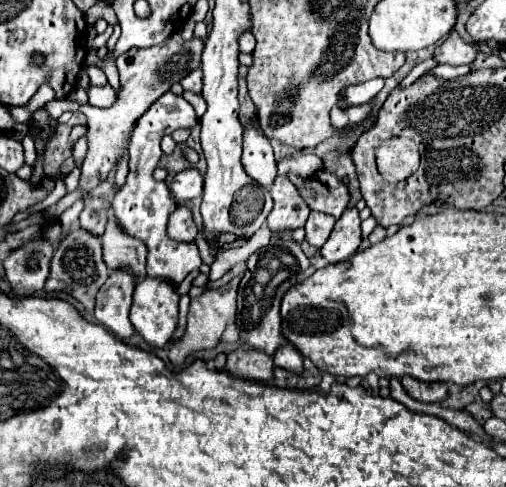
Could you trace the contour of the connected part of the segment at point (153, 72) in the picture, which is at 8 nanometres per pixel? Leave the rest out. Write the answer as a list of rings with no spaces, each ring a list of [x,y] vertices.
[[[174,31],[162,45],[154,45],[148,49],[138,49],[134,47],[132,51],[126,51],[124,55],[120,55],[116,59],[118,71],[120,71],[120,85],[122,91],[118,93],[118,101],[108,107],[108,109],[100,109],[100,107],[92,107],[92,105],[76,105],[72,101],[66,99],[54,99],[50,103],[46,103],[42,109],[48,111],[48,115],[53,118],[59,118],[64,111],[78,111],[84,109],[86,117],[88,117],[88,153],[86,159],[82,163],[82,177],[80,177],[80,189],[90,191],[92,187],[96,187],[102,179],[106,179],[106,175],[110,173],[112,165],[116,163],[116,159],[120,159],[122,149],[126,147],[130,133],[134,129],[136,119],[160,97],[164,95],[172,83],[178,83],[180,79],[184,79],[190,71],[200,67],[200,55],[204,49],[204,41],[198,37],[192,37],[190,41],[184,41],[180,37],[178,31]]]

